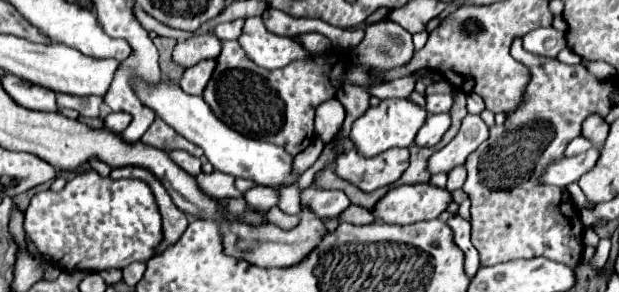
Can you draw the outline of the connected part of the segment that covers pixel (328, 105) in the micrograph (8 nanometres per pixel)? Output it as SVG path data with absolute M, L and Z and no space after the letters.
M330 99L322 103L316 111L316 135L324 141L330 143L330 139L340 131L342 121L344 121L344 105L338 99Z

